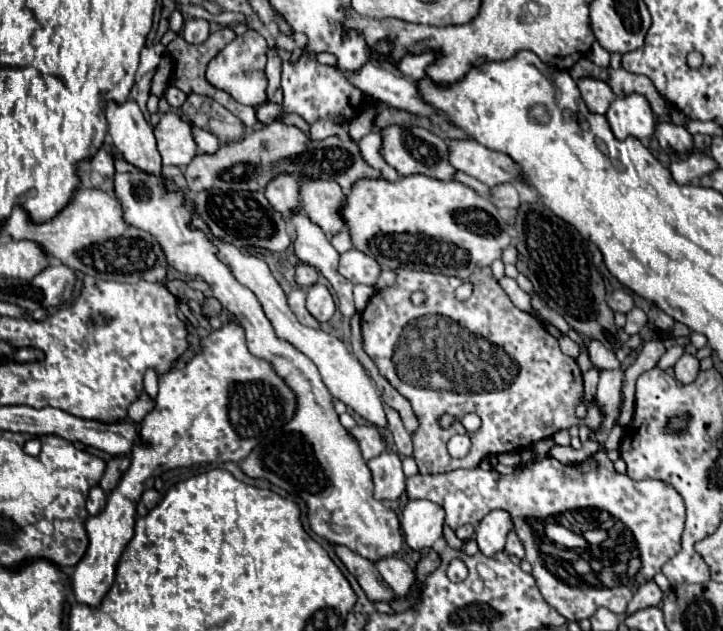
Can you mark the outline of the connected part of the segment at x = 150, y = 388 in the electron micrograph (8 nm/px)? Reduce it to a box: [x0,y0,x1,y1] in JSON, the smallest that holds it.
[143,369,158,399]

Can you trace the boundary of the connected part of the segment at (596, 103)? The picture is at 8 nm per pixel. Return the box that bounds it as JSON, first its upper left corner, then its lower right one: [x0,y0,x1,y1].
[577,78,615,114]

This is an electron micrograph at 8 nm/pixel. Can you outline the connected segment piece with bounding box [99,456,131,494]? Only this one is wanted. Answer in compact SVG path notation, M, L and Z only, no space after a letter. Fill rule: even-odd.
M115 456L113 460L107 462L105 474L103 474L101 482L99 482L99 486L103 488L105 494L109 494L109 492L115 488L115 484L117 484L119 478L121 478L121 474L129 468L129 462L131 462L131 460L129 460L127 456Z

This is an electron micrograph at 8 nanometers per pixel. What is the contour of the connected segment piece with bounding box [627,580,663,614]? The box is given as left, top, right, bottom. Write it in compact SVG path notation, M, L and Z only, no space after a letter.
M649 580L643 586L639 586L639 590L635 592L633 600L627 606L627 614L633 614L635 610L649 608L649 606L659 606L661 600L663 600L661 588L655 584L655 580Z

